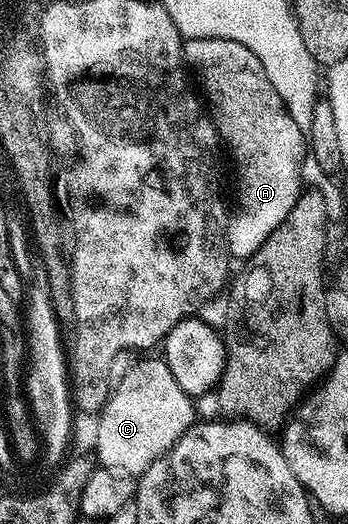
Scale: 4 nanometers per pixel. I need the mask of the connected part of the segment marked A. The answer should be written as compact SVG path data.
M221 38L184 39L183 58L186 67L194 75L195 72L199 75L198 87L202 99L215 122L226 155L228 152L235 163L236 208L231 221L225 224L225 248L232 257L249 258L263 245L265 238L269 238L269 234L273 234L273 230L277 230L277 226L289 218L289 210L293 210L297 198L304 191L303 159L308 159L309 156L307 137L297 122L293 122L289 110L279 97L277 85L269 82L269 74L265 74L261 58L257 58L257 54L253 54L247 44Z

